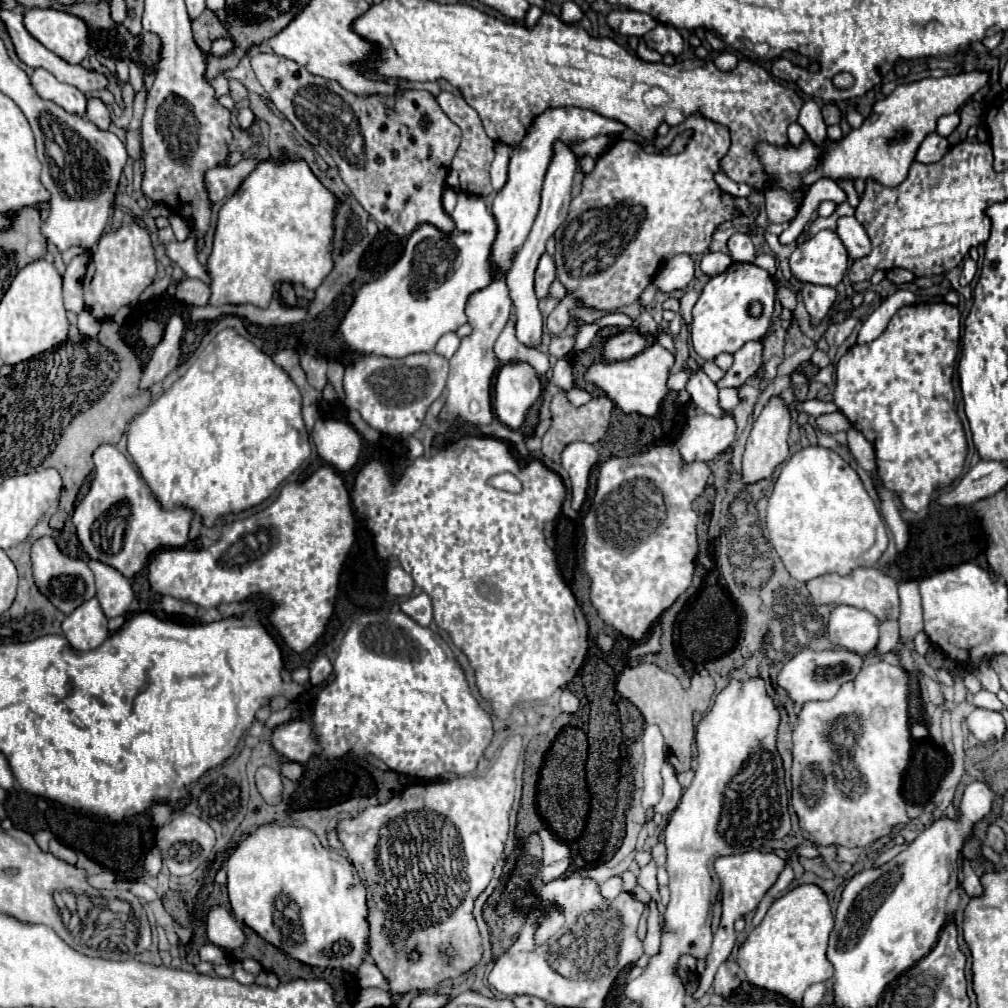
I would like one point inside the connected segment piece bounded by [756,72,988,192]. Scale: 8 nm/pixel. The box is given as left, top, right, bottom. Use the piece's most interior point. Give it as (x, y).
(883, 148)

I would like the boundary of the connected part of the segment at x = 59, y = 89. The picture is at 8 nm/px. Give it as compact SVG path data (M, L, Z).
M42 68L34 70L32 86L42 100L50 100L70 114L76 114L82 118L86 116L86 96L78 88L58 82L50 72Z

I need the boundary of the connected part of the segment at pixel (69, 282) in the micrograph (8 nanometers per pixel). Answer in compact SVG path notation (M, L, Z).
M88 252L76 256L68 268L66 268L66 274L62 278L64 282L64 306L70 310L70 312L76 312L80 314L84 310L84 300L82 300L82 278L84 278L84 272L86 272L88 264Z

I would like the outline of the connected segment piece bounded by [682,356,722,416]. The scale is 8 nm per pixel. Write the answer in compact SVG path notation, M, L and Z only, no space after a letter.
M688 356L684 360L684 370L692 370L690 374L690 380L686 382L686 392L690 394L690 400L702 410L702 412L708 412L712 416L720 416L722 414L722 408L718 406L718 388L716 384L704 374L702 366L692 358Z

